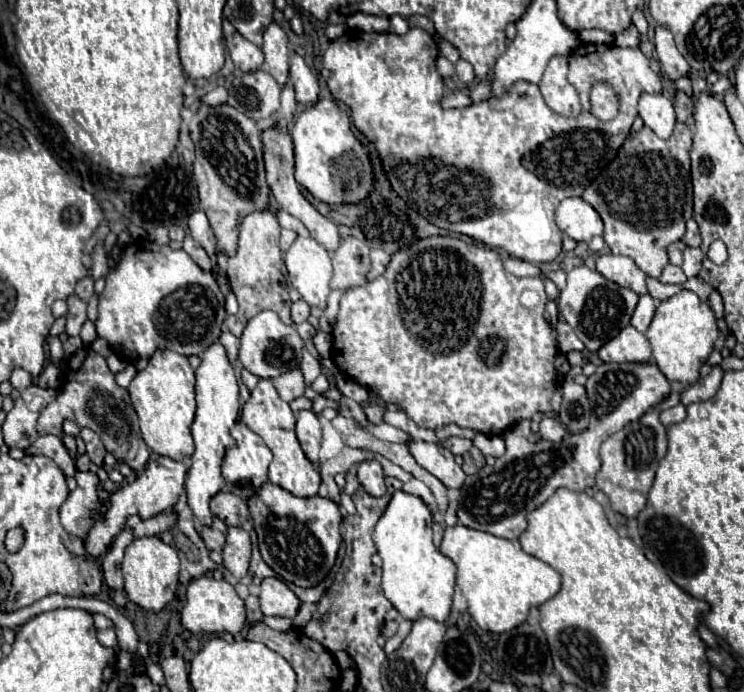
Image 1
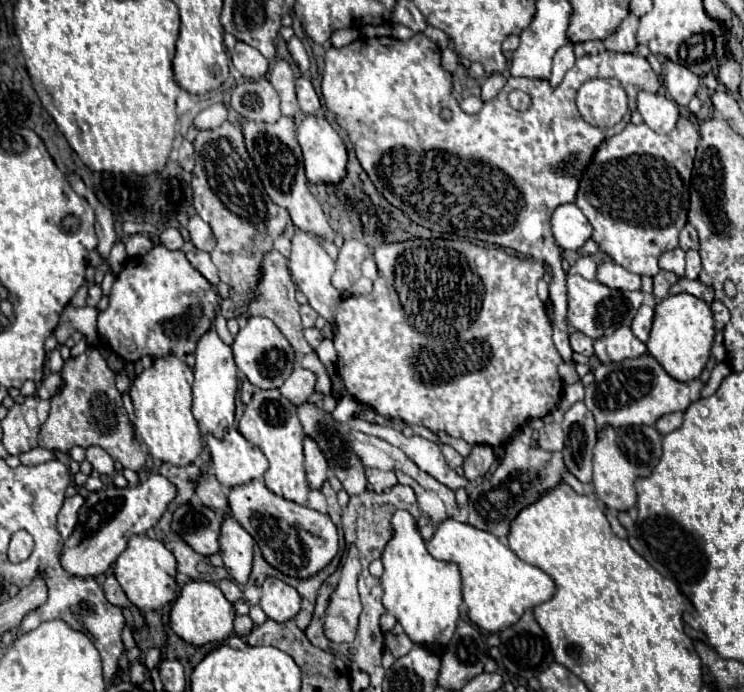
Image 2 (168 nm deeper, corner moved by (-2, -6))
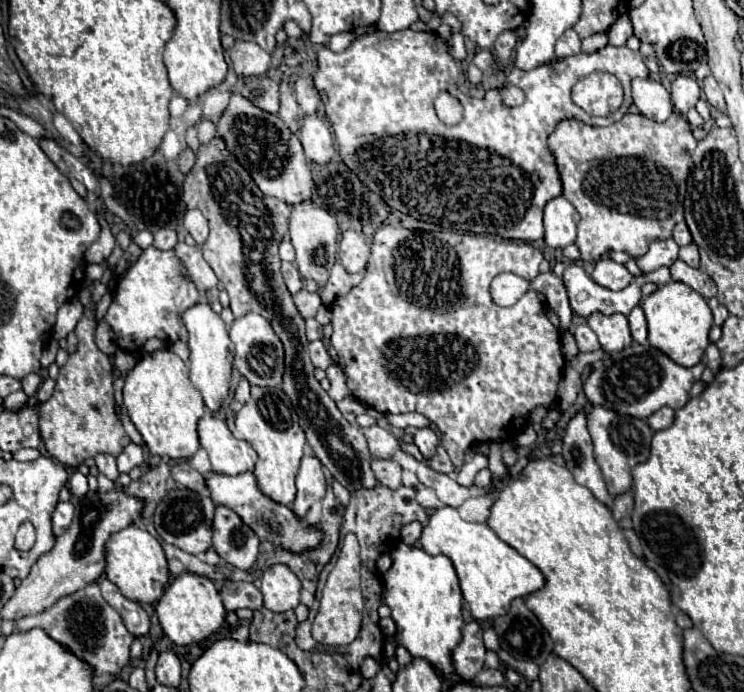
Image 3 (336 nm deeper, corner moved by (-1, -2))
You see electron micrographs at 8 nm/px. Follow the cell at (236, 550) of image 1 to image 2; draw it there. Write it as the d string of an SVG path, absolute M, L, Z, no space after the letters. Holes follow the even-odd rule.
M225 516L219 534L221 558L225 562L225 570L237 584L247 584L253 564L253 537L233 516Z

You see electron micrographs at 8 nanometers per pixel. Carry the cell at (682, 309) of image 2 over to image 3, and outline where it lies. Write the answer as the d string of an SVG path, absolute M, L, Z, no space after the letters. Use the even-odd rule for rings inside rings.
M682 282L662 284L650 298L642 302L642 310L648 320L648 342L664 352L670 360L684 368L696 366L708 346L708 332L712 328L712 312L708 302Z

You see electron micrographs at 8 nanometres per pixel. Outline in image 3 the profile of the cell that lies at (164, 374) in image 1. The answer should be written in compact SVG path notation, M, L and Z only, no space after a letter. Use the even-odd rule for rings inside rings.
M162 348L146 354L128 372L124 384L124 406L136 430L142 434L150 454L188 460L198 452L200 442L196 428L204 414L204 402L188 378L186 364L174 352Z

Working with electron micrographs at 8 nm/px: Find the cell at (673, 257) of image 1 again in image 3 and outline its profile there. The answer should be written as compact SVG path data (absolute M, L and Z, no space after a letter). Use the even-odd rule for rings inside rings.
M672 238L656 240L654 244L650 244L650 250L644 256L636 258L636 264L642 268L644 274L648 274L662 266L672 266L676 258L678 258L678 244Z

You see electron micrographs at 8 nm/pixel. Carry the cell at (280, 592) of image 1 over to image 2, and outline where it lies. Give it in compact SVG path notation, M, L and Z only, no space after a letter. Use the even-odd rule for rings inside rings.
M267 578L263 582L261 608L275 622L287 622L299 612L301 596L295 588L279 578Z

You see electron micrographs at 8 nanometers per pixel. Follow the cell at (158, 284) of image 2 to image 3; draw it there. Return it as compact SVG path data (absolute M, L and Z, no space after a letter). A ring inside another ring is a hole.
M154 246L146 248L140 258L120 276L112 304L104 316L104 322L112 328L116 346L128 354L138 352L146 340L160 338L166 344L176 340L186 342L188 332L182 324L182 312L198 304L200 290L184 274L184 266L174 250L158 250Z

